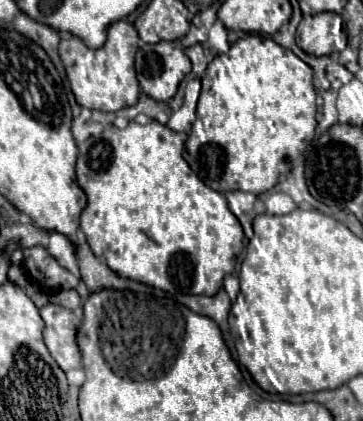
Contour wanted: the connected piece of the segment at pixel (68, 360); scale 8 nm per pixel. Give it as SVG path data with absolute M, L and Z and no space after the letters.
M46 304L40 308L44 320L44 342L62 370L80 368L80 350L74 342L80 320L76 314L60 304Z

